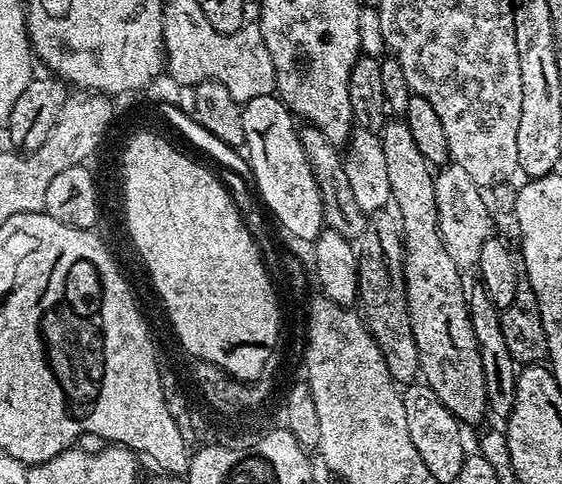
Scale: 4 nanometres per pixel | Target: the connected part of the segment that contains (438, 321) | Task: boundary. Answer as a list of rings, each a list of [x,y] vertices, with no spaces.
[[[386,119],[379,137],[390,179],[391,204],[401,221],[401,234],[405,242],[405,289],[411,314],[411,334],[415,334],[415,346],[419,346],[420,375],[424,383],[429,384],[435,394],[439,394],[439,402],[443,402],[443,406],[447,406],[447,410],[451,410],[451,414],[455,414],[455,418],[460,420],[462,425],[477,424],[489,412],[487,386],[483,382],[483,362],[479,358],[475,330],[471,330],[467,288],[466,285],[461,285],[462,269],[445,249],[439,230],[433,185],[434,169],[423,158],[423,154],[419,154],[419,146],[415,146],[415,137],[411,135],[404,119]]]

